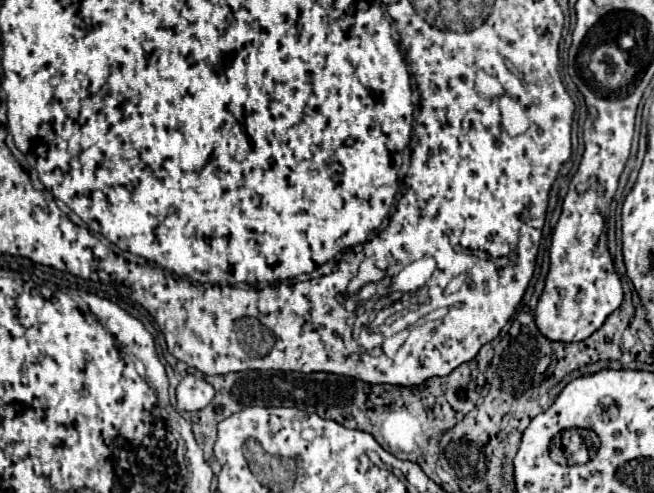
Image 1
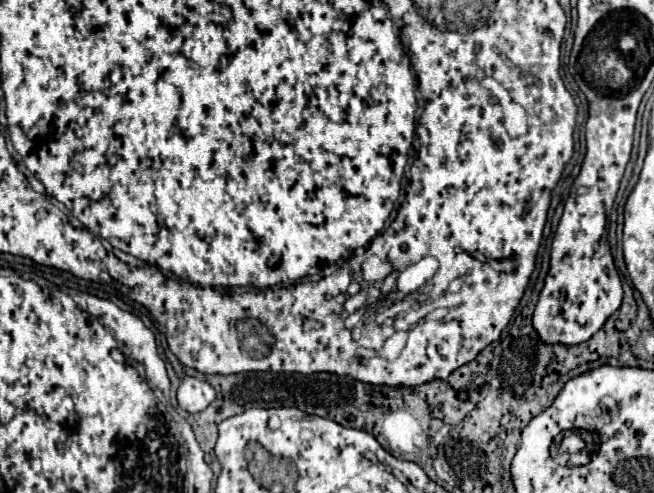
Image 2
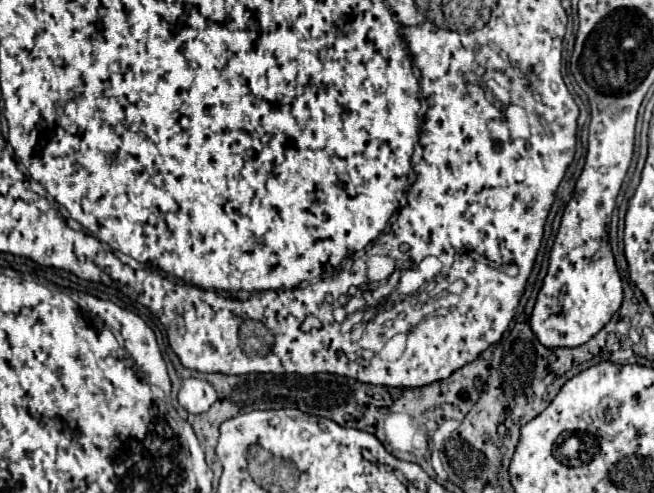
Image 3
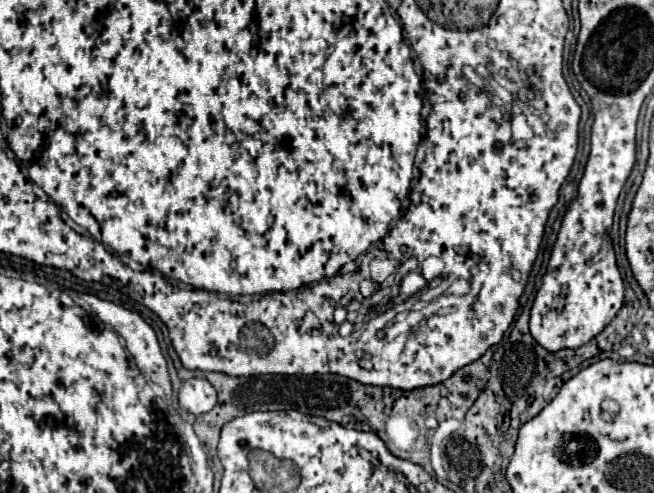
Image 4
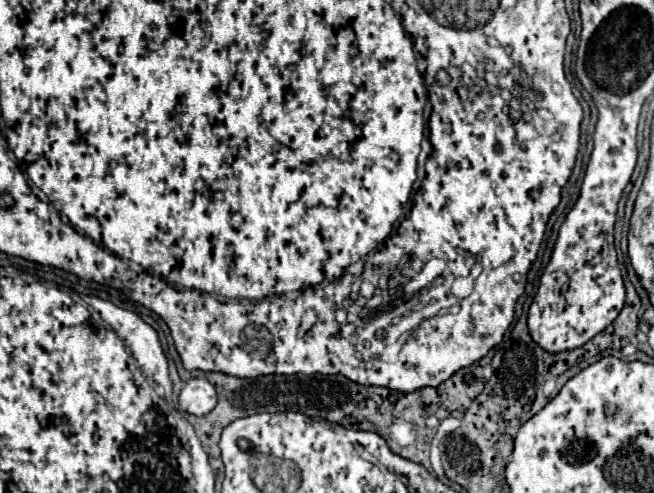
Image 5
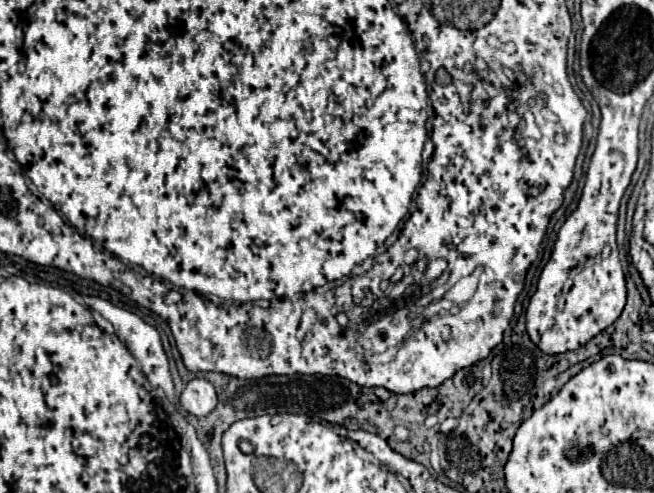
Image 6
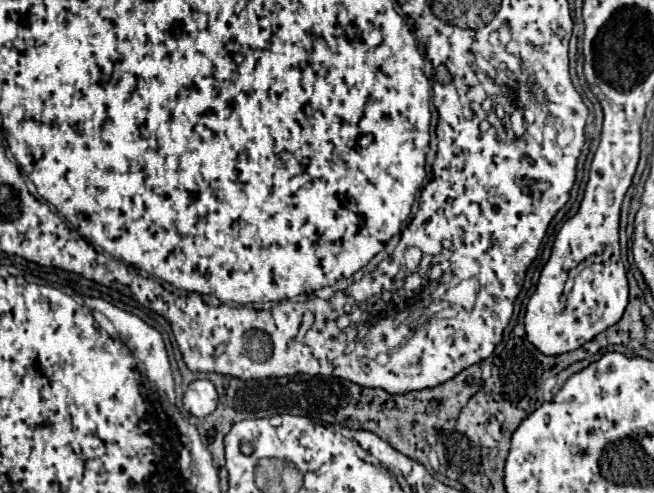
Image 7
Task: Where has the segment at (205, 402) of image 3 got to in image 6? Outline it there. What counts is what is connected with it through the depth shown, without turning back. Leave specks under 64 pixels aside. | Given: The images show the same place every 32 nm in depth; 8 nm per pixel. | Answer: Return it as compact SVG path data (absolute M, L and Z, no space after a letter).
M194 378L186 384L182 396L180 396L180 404L188 414L194 416L208 416L214 408L216 408L218 396L214 386L206 380L206 378Z

